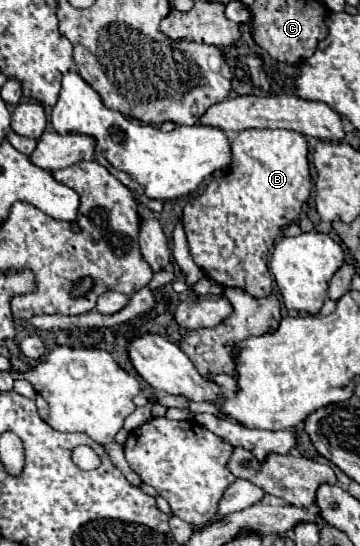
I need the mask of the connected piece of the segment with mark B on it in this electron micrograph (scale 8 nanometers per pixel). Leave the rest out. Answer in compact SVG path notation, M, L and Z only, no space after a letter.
M245 129L231 143L231 171L215 175L201 195L191 199L183 209L183 223L189 253L209 279L223 287L241 287L253 297L267 297L273 289L267 257L283 225L299 219L303 203L311 193L311 175L307 159L307 141L301 133L289 129Z

